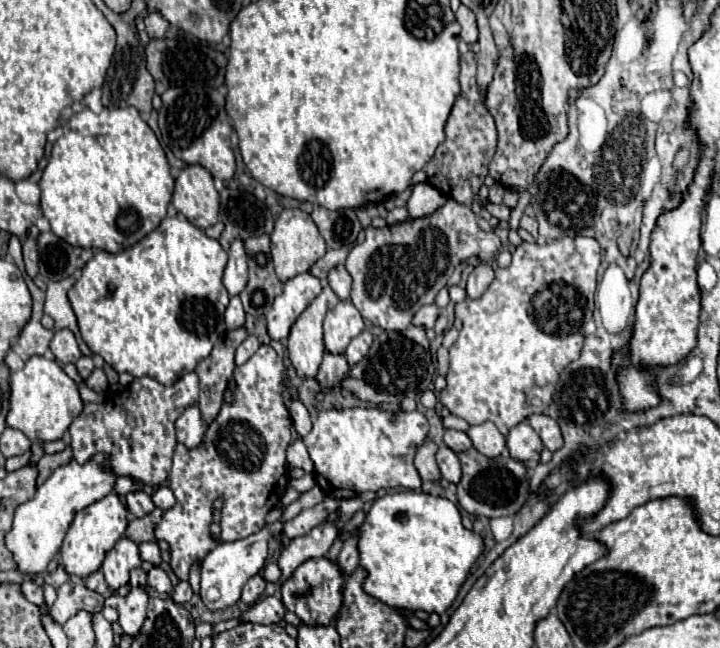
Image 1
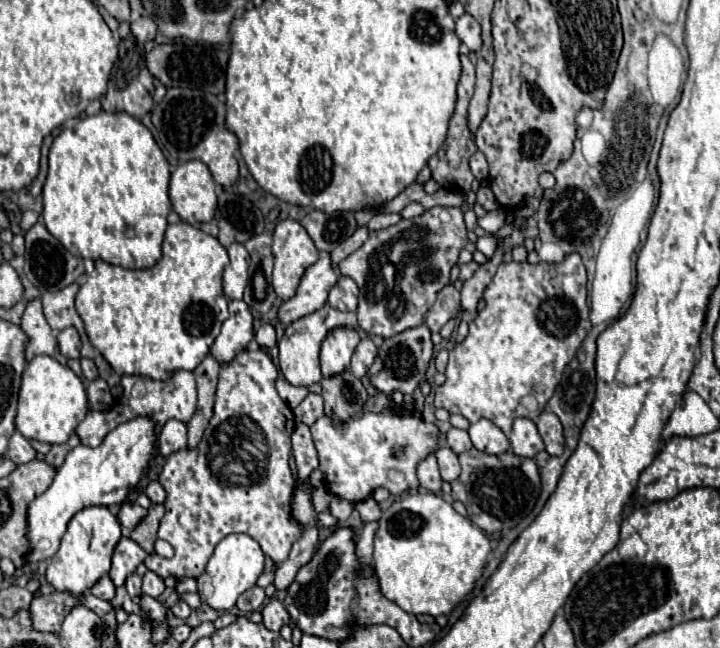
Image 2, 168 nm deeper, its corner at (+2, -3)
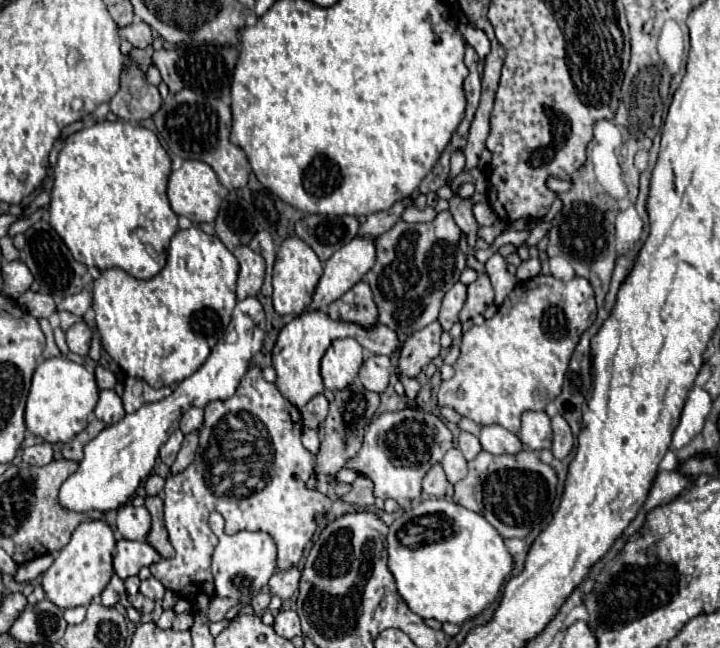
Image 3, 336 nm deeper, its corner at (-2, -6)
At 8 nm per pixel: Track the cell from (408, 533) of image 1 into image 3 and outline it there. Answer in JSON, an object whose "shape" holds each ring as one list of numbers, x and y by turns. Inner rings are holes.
{"shape":[[446,498,424,500,418,508,412,508,394,520,388,534,388,558,400,596,406,600,408,608,422,618,452,624,464,624,466,620,482,614,482,610,496,600,502,582,514,570,514,558,498,530,482,514,466,510,464,506]]}

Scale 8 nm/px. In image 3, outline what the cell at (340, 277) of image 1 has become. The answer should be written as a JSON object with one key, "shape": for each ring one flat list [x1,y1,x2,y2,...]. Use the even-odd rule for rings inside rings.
{"shape":[[362,280,352,286,342,298,328,306,328,316,340,322,352,322,362,328,372,328,378,324,378,308,370,286]]}

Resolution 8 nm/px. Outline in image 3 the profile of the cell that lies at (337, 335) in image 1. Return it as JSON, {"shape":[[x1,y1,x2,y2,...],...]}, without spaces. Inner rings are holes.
{"shape":[[354,338,334,340,320,364,324,386,332,392,346,388,358,376,362,362,362,346]]}

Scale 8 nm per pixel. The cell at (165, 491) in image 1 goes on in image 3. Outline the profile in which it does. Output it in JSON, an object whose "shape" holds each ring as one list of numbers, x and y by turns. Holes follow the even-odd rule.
{"shape":[[158,474,148,476,144,490,146,490,148,496,158,496,158,494,162,494,162,490,164,490,164,478,158,476]]}

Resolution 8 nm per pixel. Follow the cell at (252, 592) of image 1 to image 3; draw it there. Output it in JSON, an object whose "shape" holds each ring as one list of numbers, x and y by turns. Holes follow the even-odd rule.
{"shape":[[258,592,252,600,252,608,258,616,262,616,262,612,268,610,268,604,270,604,270,594,268,592]]}

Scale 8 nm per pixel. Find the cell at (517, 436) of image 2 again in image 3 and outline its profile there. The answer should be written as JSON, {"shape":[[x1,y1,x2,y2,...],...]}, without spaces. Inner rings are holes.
{"shape":[[534,410,524,412,520,440,524,446,530,446,532,450,550,448,552,446,550,416,546,412,534,412]]}

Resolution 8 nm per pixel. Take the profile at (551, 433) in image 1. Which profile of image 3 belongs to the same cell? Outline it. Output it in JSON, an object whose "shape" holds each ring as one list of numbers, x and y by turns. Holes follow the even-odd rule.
{"shape":[[554,416,552,418,552,430,554,430,554,438,552,438,552,452,554,458,562,460,570,454,570,450,574,448,574,438,570,432,568,422,562,416]]}

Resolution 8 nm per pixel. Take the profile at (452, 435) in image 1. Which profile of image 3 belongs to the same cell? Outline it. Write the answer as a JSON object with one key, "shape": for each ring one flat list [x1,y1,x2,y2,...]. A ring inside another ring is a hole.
{"shape":[[462,432,462,434,460,434,460,438,458,438,458,448,462,450,462,454,464,454,466,460,474,460,474,458,478,456,478,452,482,450,480,440,478,440,474,434,470,434,470,432]]}

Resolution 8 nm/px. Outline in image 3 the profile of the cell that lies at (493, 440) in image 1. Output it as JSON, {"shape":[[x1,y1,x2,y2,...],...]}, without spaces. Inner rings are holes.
{"shape":[[494,424,494,426,484,426,480,432,480,444,486,452,494,454,494,456,502,456,502,454,518,454,524,446,520,442,520,438,516,434,512,434,510,430]]}

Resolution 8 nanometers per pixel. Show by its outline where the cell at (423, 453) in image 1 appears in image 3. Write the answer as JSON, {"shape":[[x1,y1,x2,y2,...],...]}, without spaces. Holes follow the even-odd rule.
{"shape":[[436,464,436,466,432,466,432,468,428,470,428,474,424,476,422,492,428,494,428,496,438,496,438,498,442,498,442,496,446,494,446,484,448,484,446,474,444,474,442,466]]}

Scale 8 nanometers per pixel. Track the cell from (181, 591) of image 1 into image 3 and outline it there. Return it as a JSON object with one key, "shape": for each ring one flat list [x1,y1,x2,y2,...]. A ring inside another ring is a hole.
{"shape":[[190,612,178,614,178,616,174,618,174,622,172,622,172,630,176,630,176,632,190,630,190,626,192,626,192,614,190,614]]}

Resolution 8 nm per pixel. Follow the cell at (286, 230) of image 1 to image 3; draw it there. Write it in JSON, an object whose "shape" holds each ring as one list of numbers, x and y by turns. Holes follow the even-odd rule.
{"shape":[[292,236,286,238,280,244,280,250,276,254,276,264,274,264,274,292,272,292,272,304,276,314,280,316,300,316,302,312,308,310,312,294,316,290,316,284,322,276,322,262,320,258,316,258,316,254,312,254,312,250,308,250,308,246,304,246,304,242,300,242,300,238]]}

